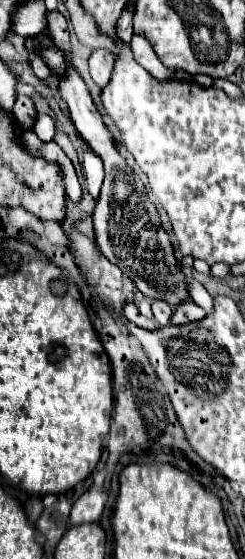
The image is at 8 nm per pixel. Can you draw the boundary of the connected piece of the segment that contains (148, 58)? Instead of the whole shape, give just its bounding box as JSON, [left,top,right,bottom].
[131,35,175,79]

